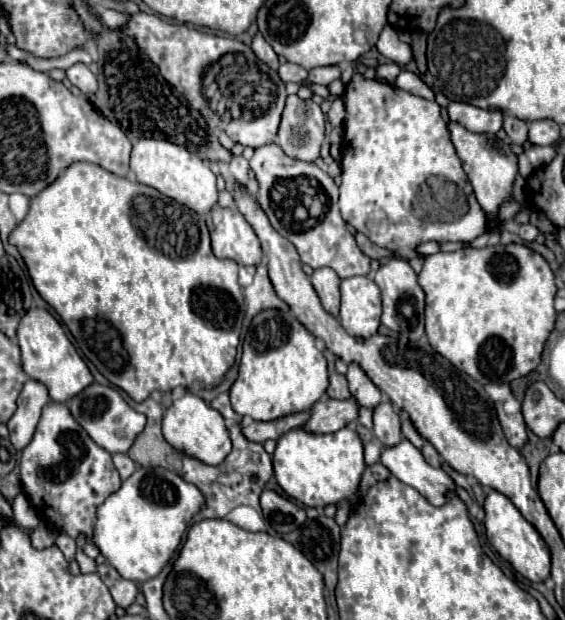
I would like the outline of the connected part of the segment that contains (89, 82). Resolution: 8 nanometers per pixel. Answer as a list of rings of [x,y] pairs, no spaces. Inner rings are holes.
[[[75,63],[67,69],[67,79],[79,87],[83,93],[95,93],[97,91],[97,79],[95,75],[89,71],[89,67],[85,63]]]

